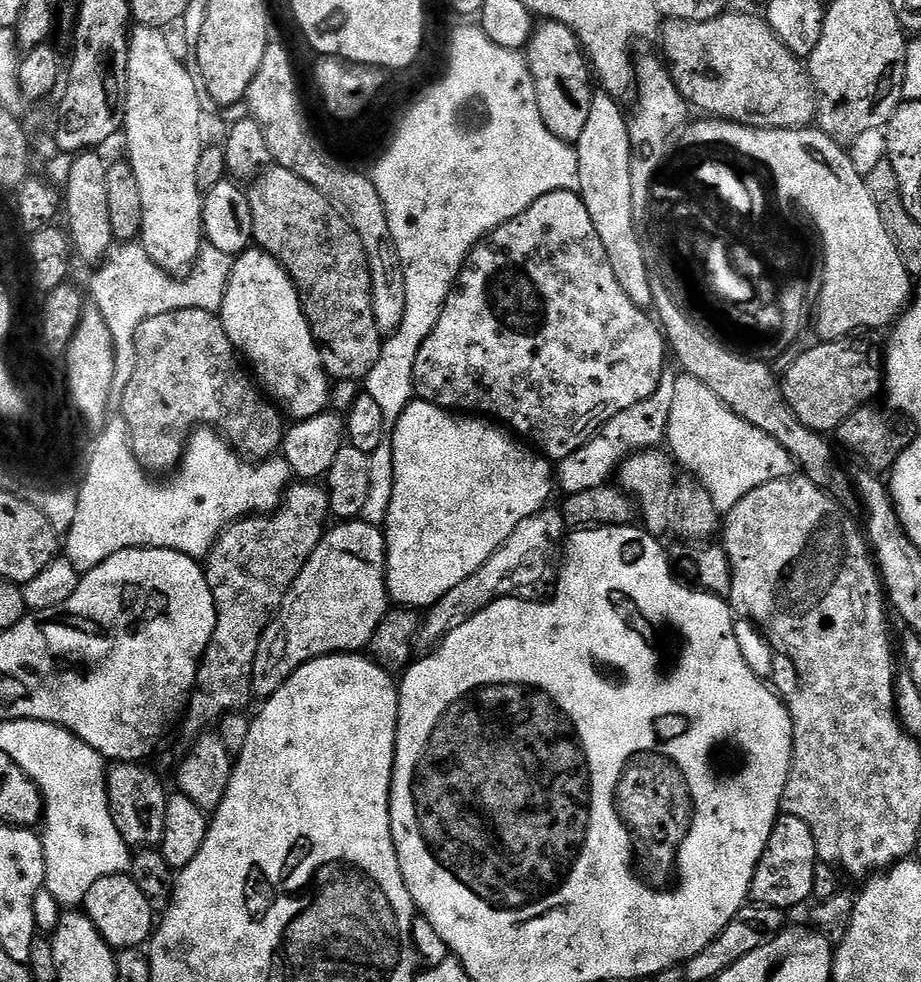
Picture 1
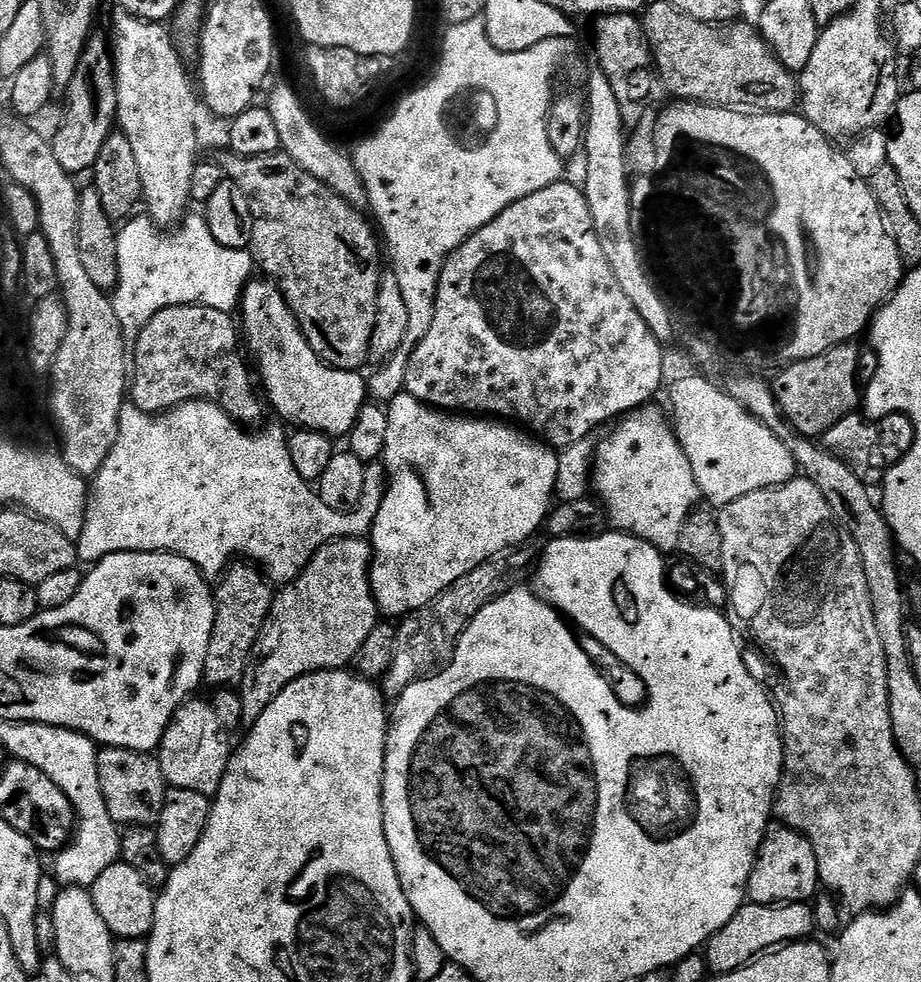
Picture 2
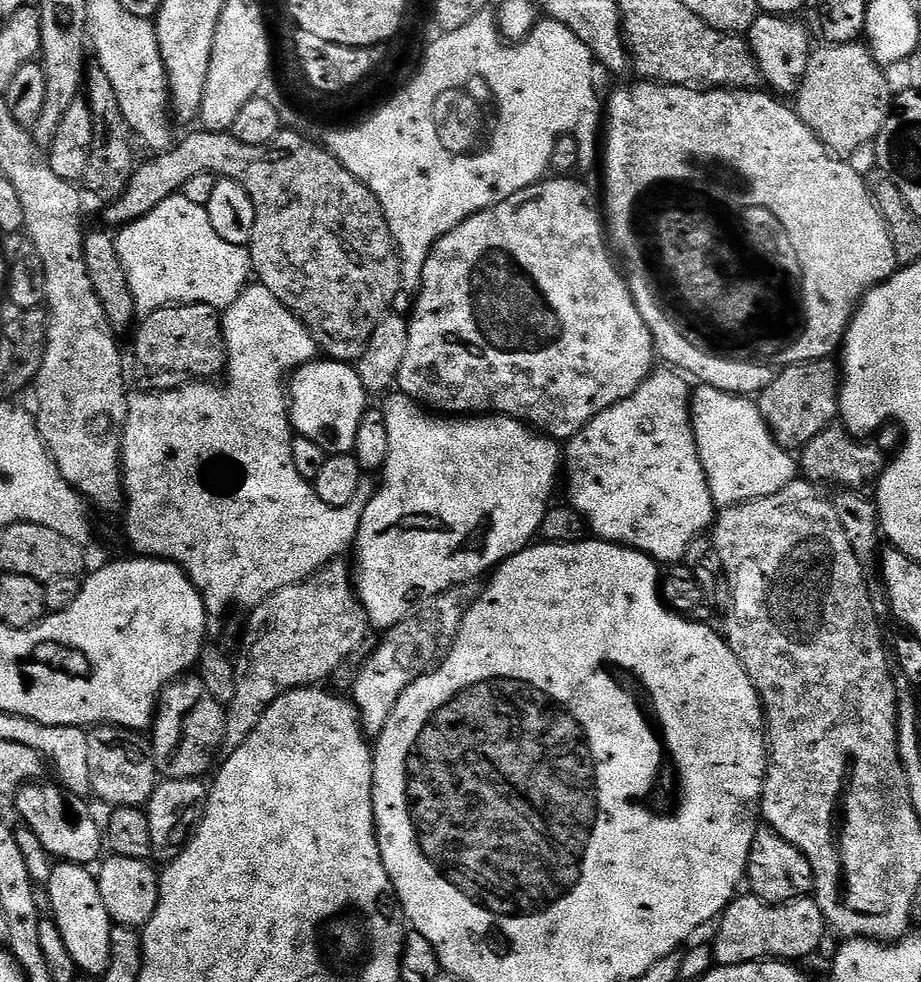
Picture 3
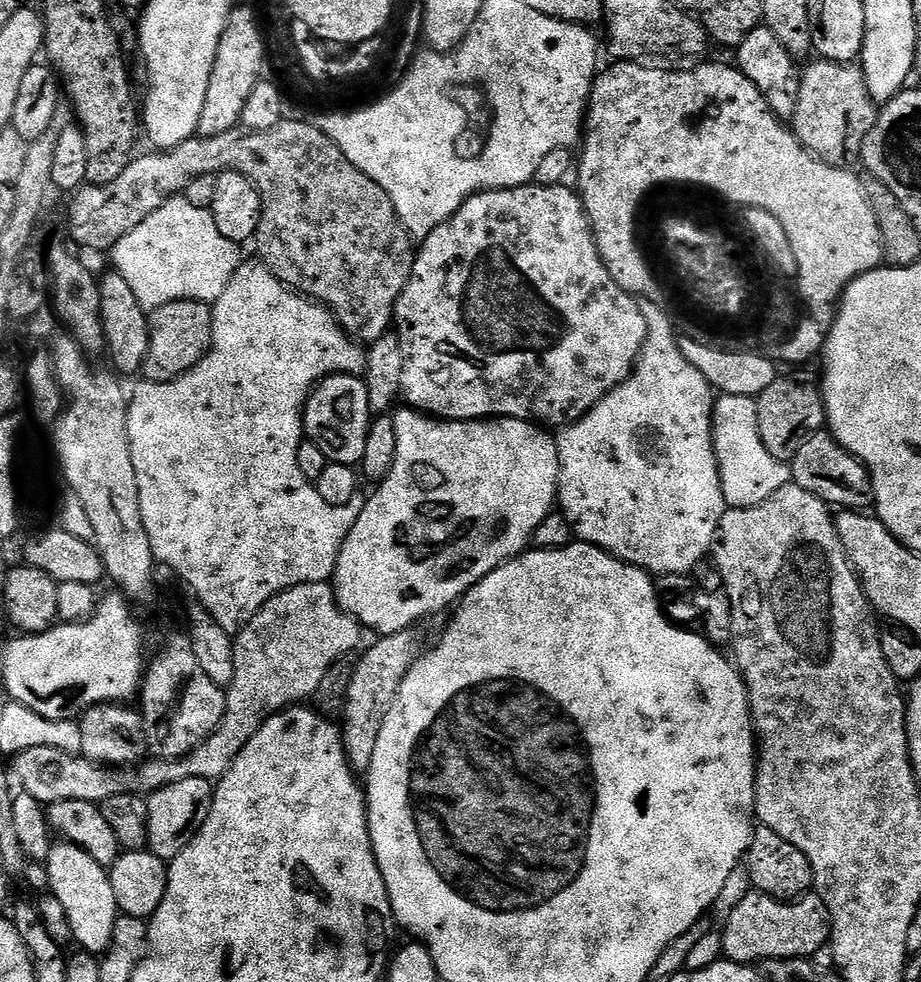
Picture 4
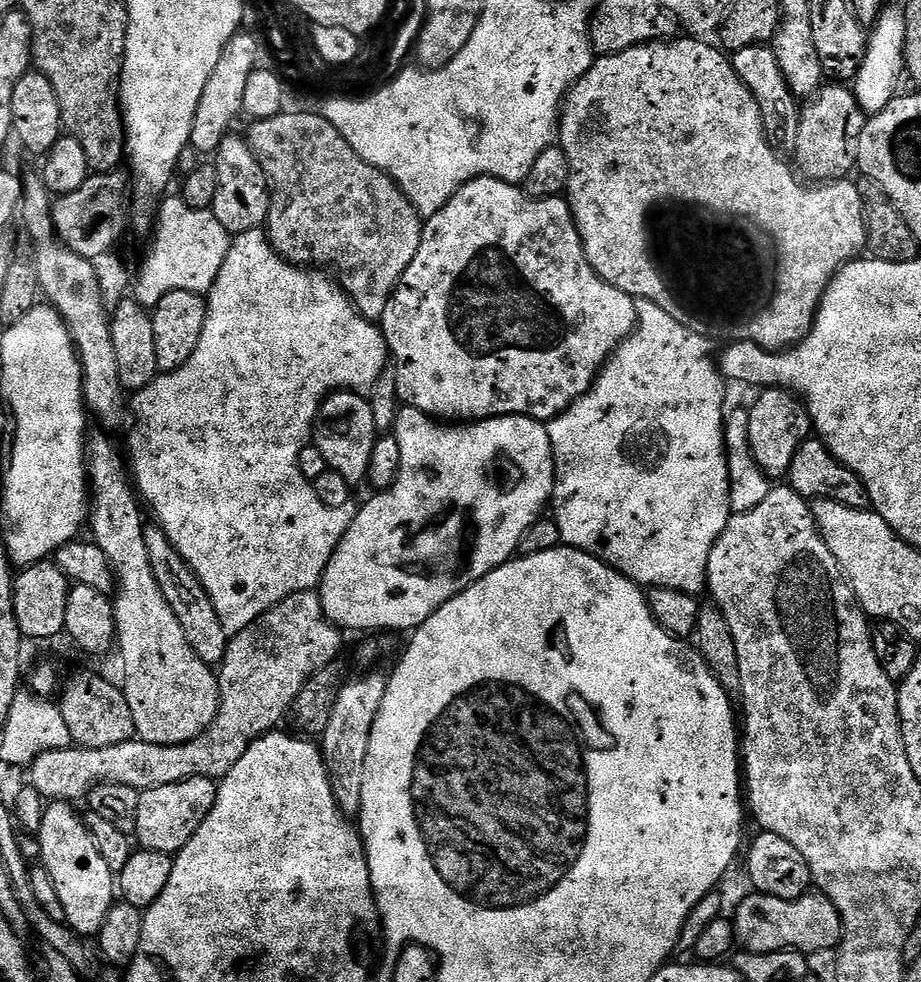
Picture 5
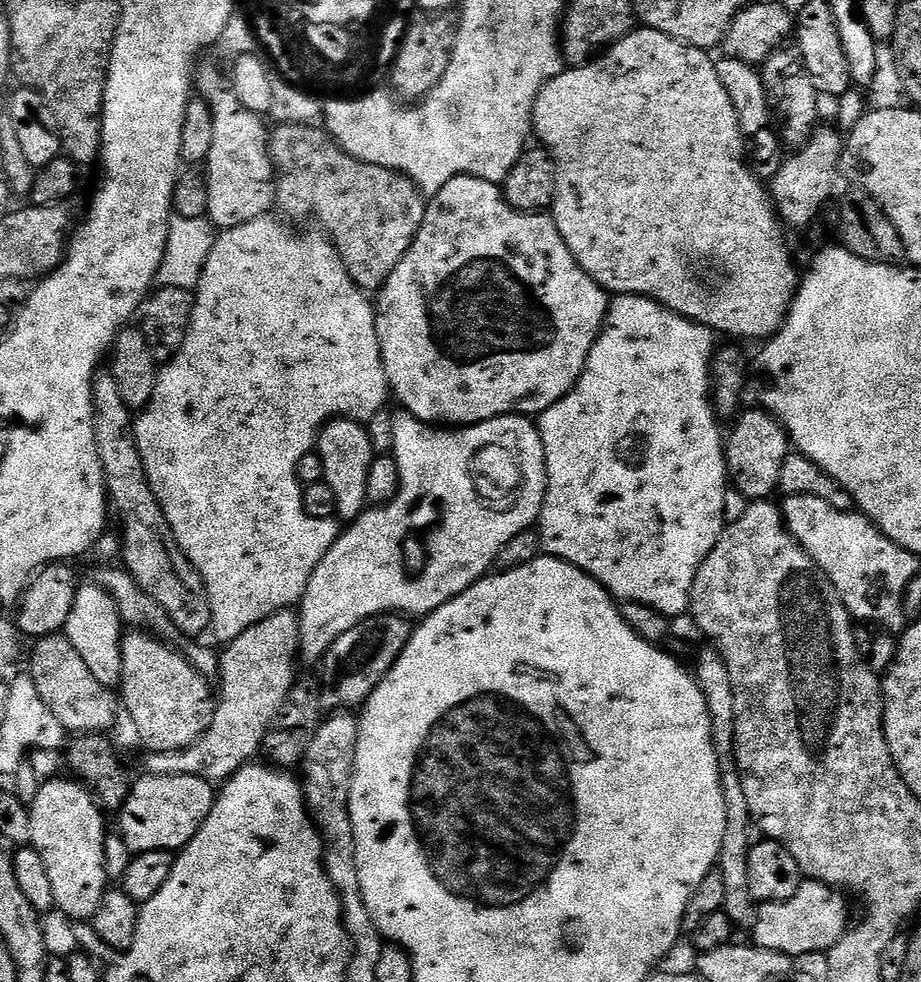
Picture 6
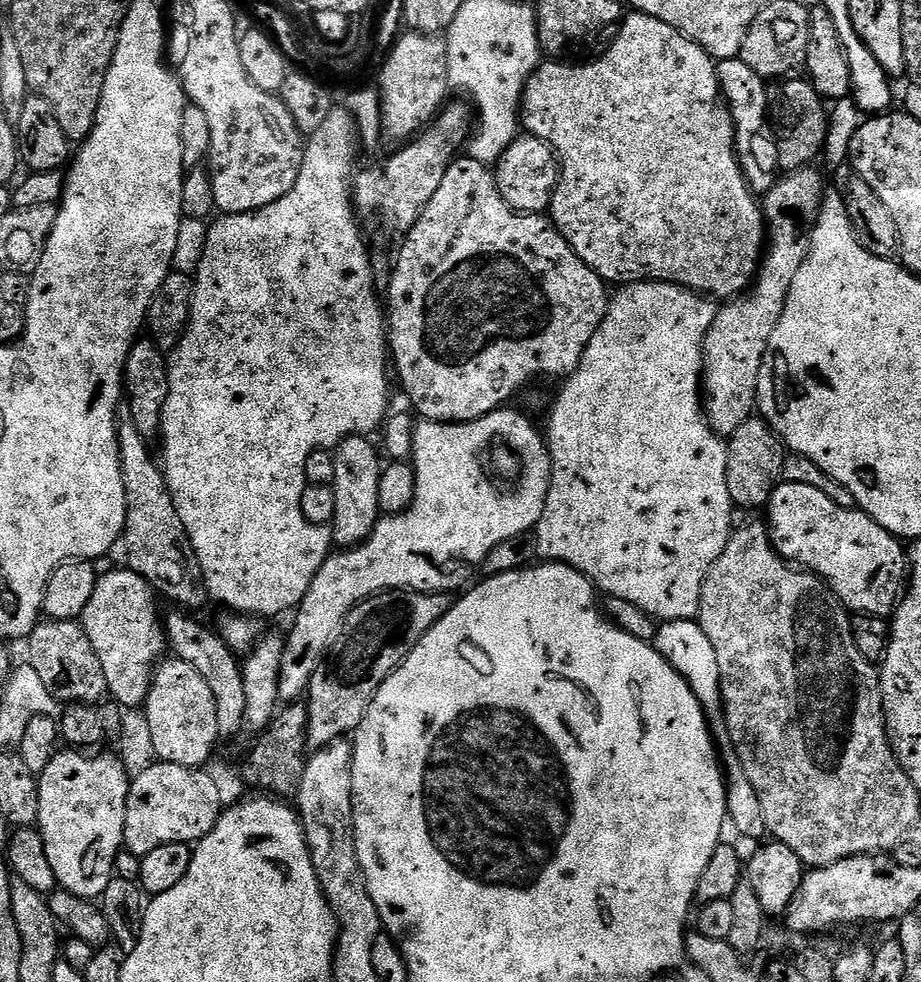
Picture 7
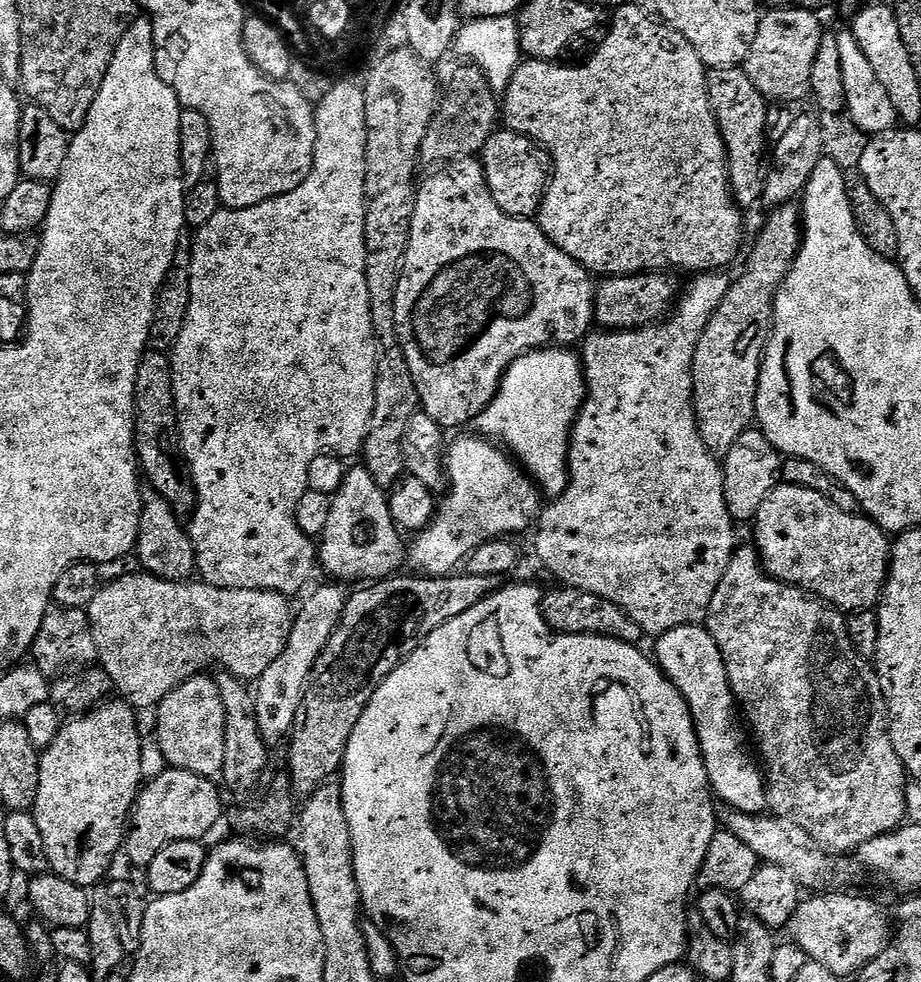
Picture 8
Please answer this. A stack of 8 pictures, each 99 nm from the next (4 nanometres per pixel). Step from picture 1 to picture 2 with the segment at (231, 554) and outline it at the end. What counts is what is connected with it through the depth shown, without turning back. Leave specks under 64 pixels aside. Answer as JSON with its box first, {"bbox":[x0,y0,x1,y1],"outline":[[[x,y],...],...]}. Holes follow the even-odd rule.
{"bbox":[204,562,274,690],"outline":[[[248,562],[233,563],[217,584],[220,585],[214,588],[216,621],[210,634],[210,650],[206,650],[204,684],[213,684],[216,690],[228,690],[244,681],[254,656],[253,649],[257,647],[260,638],[260,629],[268,621],[272,609],[274,588],[266,582],[263,571]]]}

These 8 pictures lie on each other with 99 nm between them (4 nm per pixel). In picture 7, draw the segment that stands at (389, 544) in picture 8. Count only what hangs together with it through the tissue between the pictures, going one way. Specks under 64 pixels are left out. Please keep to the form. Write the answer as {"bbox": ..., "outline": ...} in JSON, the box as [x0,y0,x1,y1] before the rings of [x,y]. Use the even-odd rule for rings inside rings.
{"bbox":[330,436,382,546],"outline":[[[347,436],[335,449],[334,459],[334,518],[330,525],[333,541],[340,546],[363,544],[368,535],[376,529],[381,515],[378,502],[378,482],[382,471],[380,456],[368,436]]]}

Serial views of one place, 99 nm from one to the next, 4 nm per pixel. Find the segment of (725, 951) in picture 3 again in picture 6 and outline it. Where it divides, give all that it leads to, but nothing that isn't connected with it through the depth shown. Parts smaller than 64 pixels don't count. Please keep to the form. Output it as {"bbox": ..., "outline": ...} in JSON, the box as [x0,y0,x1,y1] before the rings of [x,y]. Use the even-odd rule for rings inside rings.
{"bbox":[750,879,850,958],"outline":[[[805,879],[794,898],[770,900],[757,907],[757,922],[750,929],[751,939],[758,948],[778,950],[793,958],[814,951],[827,953],[850,930],[848,904],[840,896],[843,895],[837,889],[820,880]]]}

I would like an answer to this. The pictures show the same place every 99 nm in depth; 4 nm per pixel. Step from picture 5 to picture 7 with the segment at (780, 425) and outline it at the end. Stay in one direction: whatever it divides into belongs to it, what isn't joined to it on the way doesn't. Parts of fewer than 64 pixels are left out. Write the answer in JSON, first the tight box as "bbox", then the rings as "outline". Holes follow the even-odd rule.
{"bbox":[726,418,786,509],"outline":[[[762,418],[742,422],[727,441],[728,469],[726,484],[730,486],[730,498],[737,509],[760,508],[767,505],[777,484],[784,475],[786,449],[778,433]]]}

